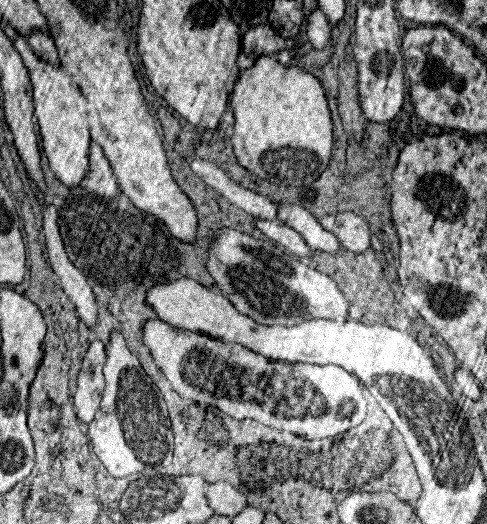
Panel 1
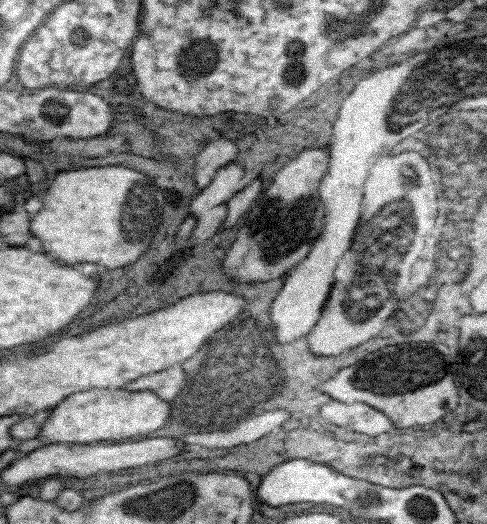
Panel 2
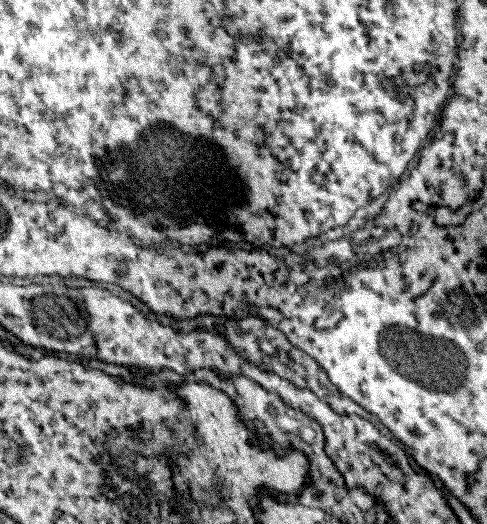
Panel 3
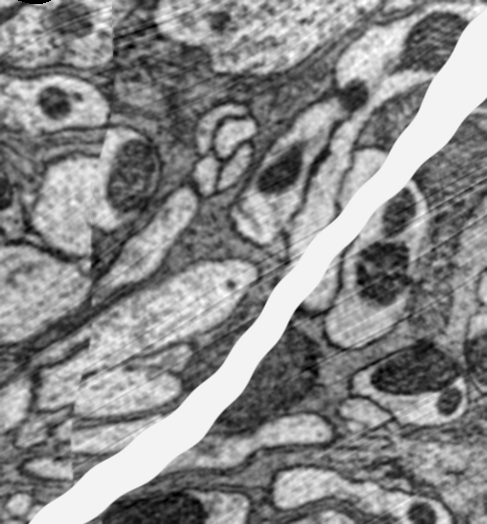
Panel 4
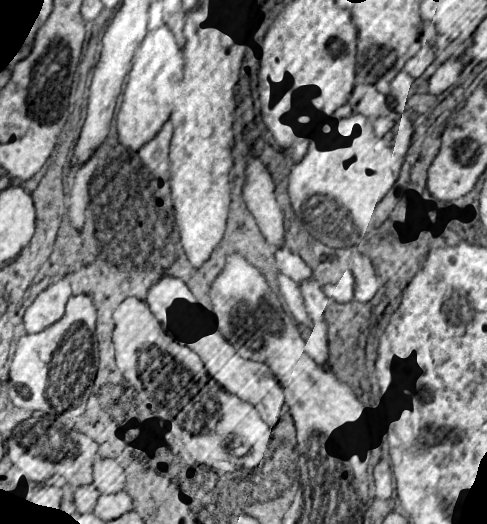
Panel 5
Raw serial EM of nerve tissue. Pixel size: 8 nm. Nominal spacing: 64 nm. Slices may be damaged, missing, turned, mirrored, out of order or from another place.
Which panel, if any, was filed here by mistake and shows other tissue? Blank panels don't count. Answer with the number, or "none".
3

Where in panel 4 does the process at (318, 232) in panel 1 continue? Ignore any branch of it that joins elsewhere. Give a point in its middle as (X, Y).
(233, 132)

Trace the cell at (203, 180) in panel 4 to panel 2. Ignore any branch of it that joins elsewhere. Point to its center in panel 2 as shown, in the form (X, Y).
(212, 218)

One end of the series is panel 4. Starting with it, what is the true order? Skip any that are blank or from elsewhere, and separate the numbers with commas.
4, 5, 2, 1

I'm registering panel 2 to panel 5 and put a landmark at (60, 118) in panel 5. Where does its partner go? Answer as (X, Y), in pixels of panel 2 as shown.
(181, 482)

